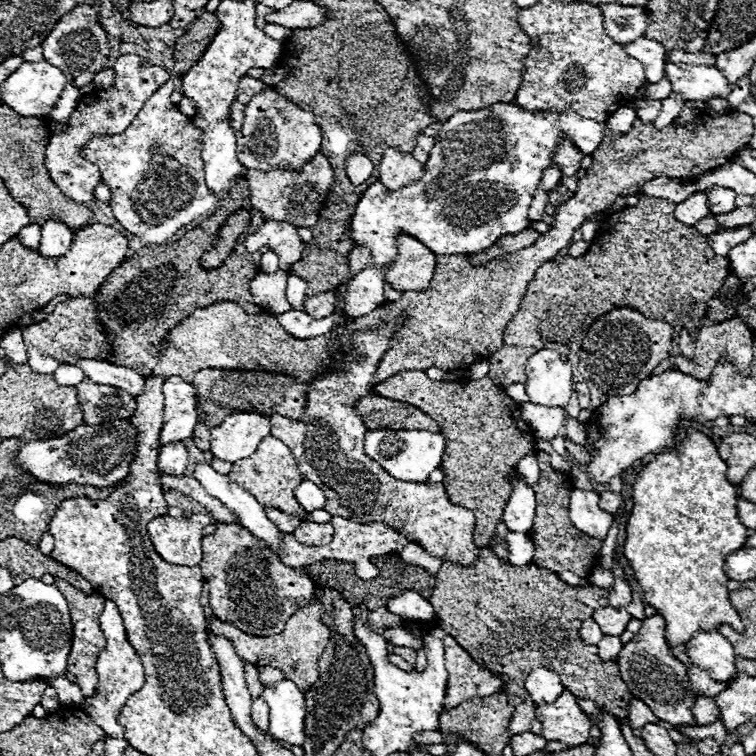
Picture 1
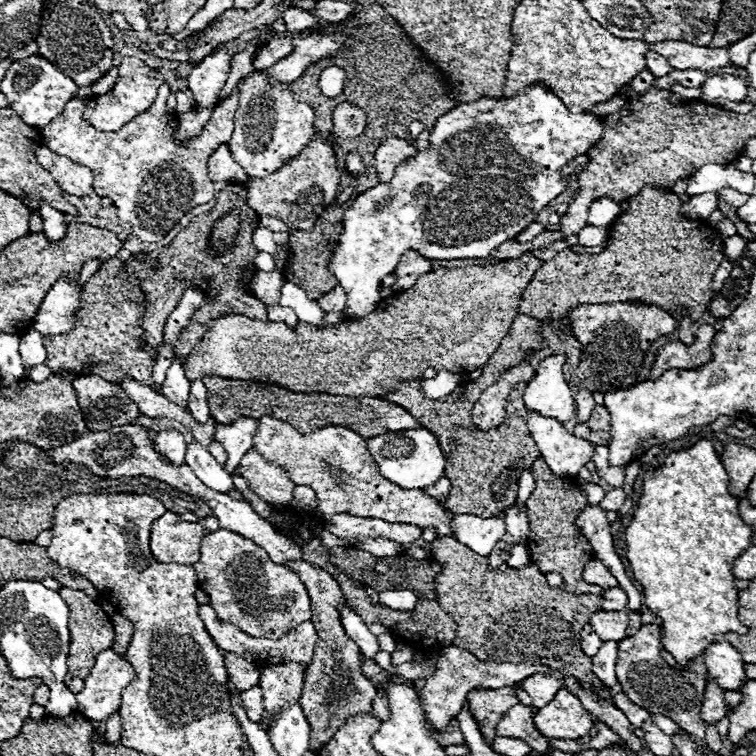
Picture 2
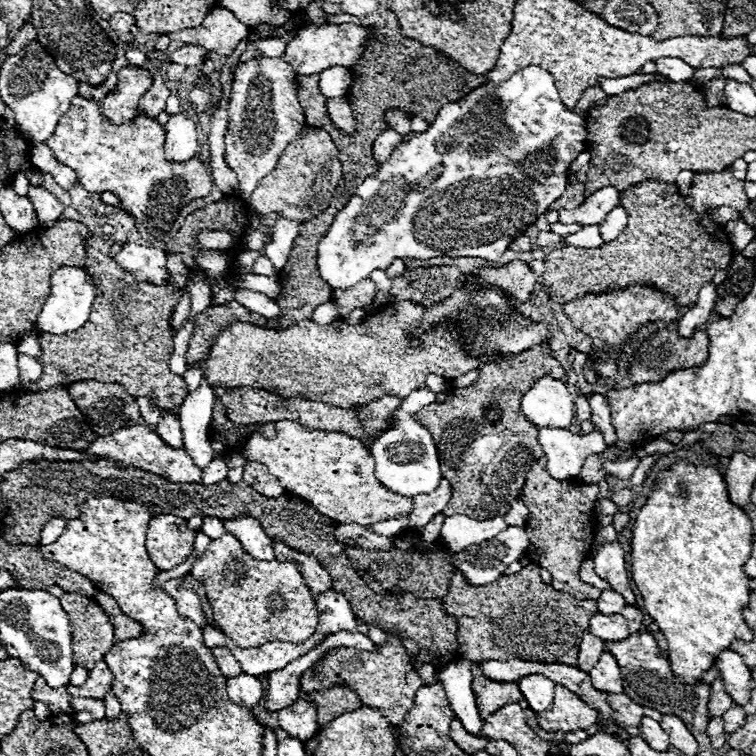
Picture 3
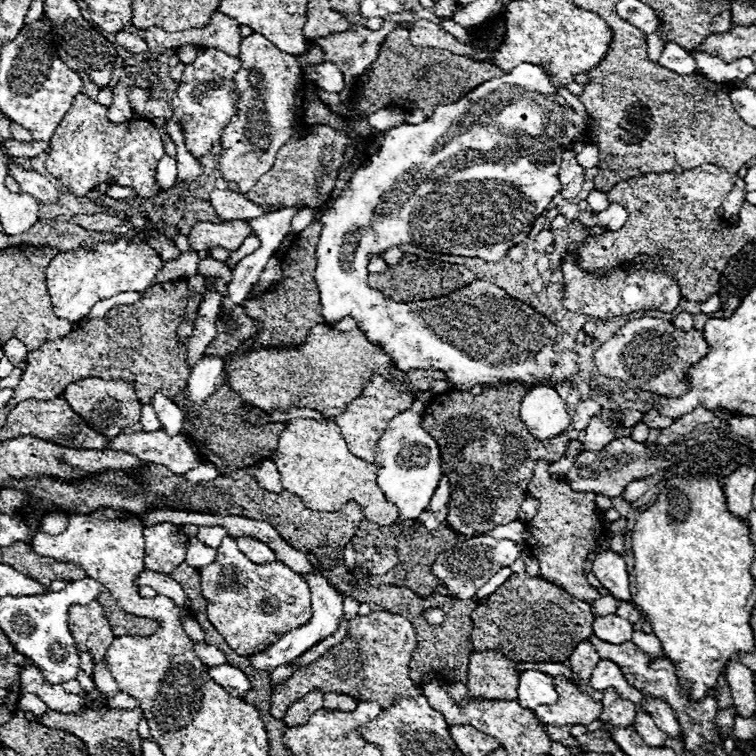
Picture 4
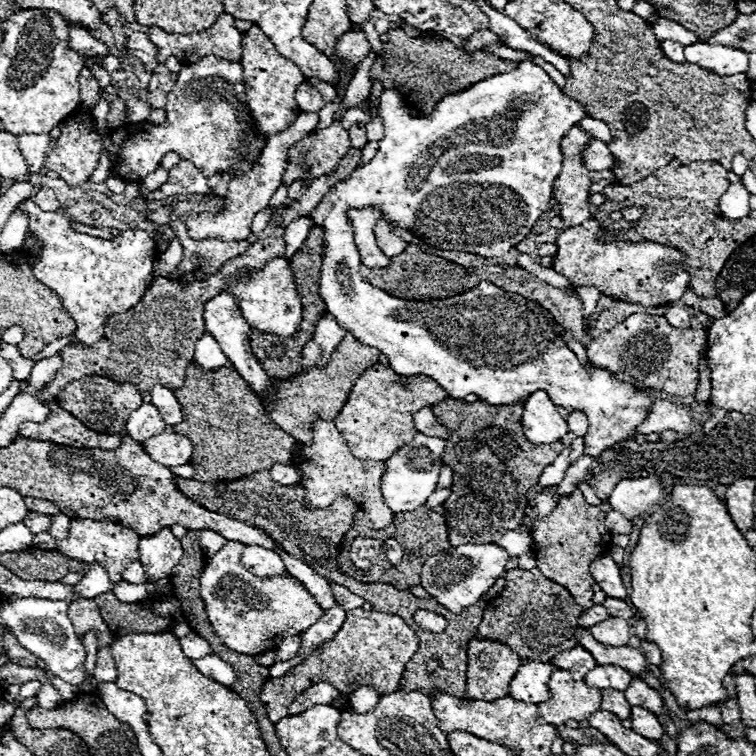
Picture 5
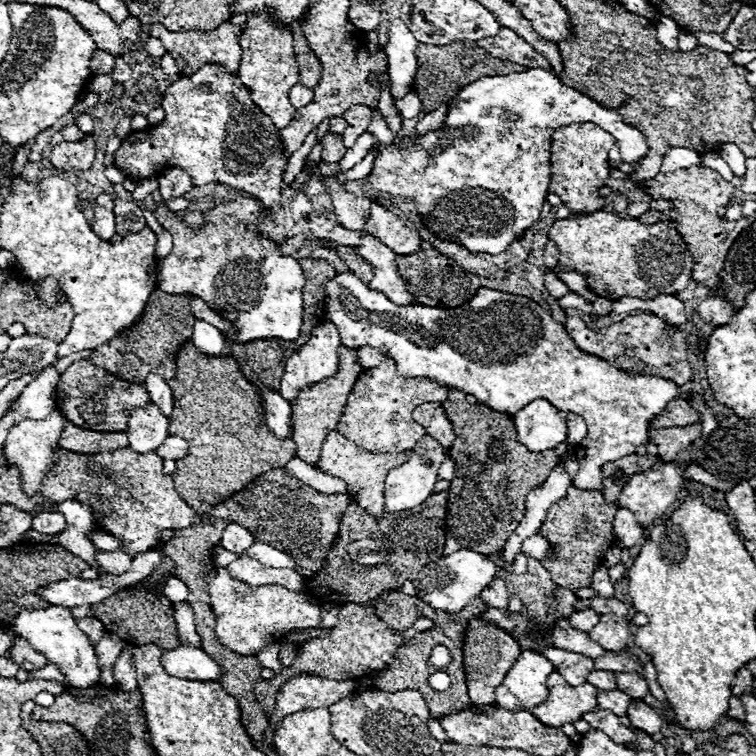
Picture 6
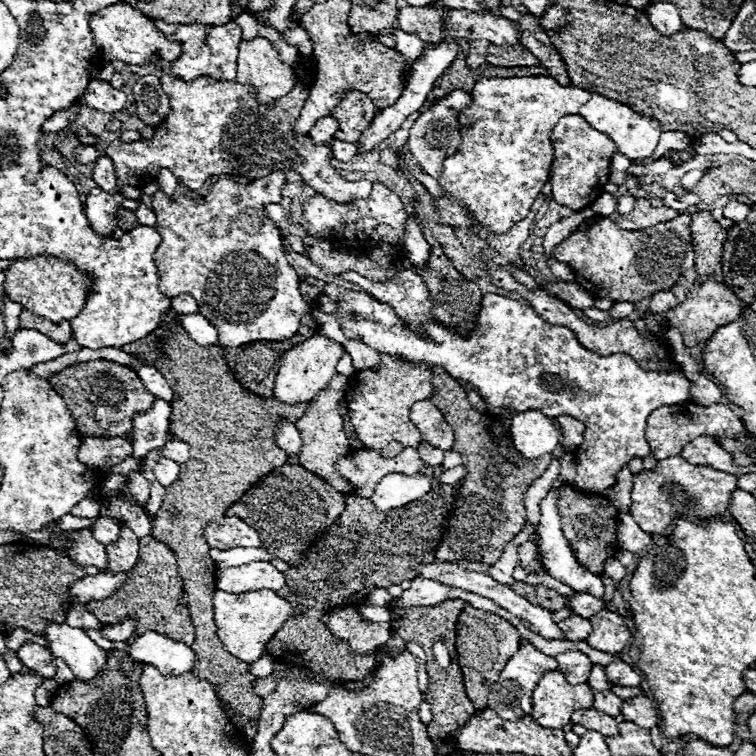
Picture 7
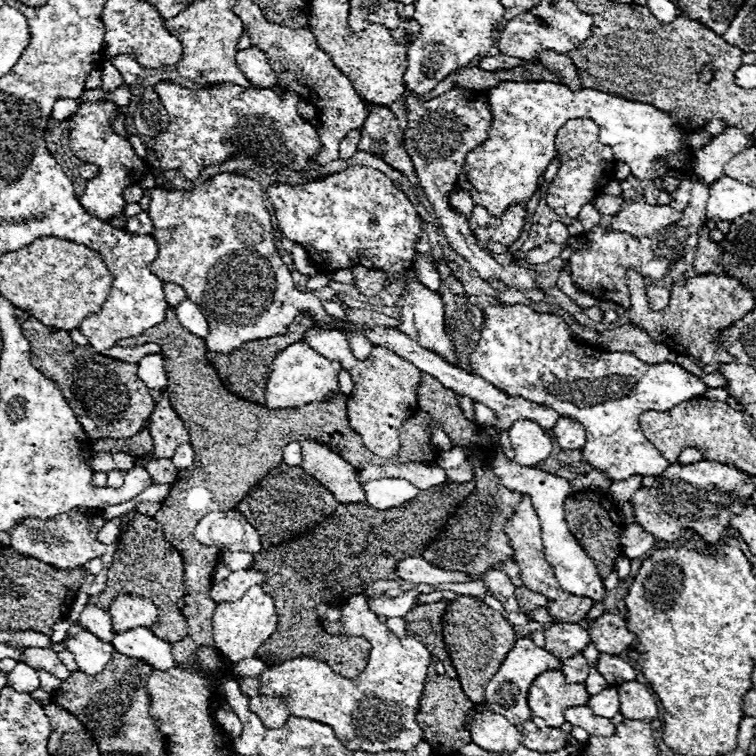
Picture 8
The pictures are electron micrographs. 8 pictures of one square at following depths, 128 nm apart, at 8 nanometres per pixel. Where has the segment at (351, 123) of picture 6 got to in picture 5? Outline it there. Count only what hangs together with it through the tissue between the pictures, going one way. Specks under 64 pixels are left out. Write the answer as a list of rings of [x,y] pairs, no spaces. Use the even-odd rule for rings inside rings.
[[[354,124],[350,130],[348,130],[348,134],[350,134],[350,144],[352,144],[352,148],[360,148],[360,146],[364,146],[368,140],[366,140],[366,128],[364,128],[364,124]]]

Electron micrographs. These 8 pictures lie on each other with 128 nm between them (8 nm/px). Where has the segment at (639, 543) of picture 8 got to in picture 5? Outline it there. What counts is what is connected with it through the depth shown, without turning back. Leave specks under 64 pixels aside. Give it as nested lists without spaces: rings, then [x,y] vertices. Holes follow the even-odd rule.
[[[610,510],[606,516],[606,528],[612,534],[630,534],[632,522],[628,518],[624,518],[624,514],[620,514],[618,510]]]

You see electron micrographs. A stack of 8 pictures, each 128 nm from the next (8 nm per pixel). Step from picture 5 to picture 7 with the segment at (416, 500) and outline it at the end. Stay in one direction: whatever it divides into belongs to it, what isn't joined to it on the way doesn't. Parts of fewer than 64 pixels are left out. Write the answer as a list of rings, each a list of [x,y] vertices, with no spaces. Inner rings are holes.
[[[422,440],[420,446],[418,446],[418,453],[428,472],[432,472],[434,467],[440,465],[442,460],[444,460],[444,450],[434,448],[434,446],[430,446],[430,444],[424,442],[424,440]],[[388,474],[378,482],[370,500],[378,510],[384,512],[422,498],[426,492],[430,492],[430,488],[432,488],[432,480],[426,476]]]

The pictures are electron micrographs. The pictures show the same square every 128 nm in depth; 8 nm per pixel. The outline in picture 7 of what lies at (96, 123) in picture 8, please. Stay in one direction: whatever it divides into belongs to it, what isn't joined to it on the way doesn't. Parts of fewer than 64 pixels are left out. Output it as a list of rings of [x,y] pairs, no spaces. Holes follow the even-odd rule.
[[[162,74],[160,76],[162,82],[162,90],[166,92],[168,100],[170,100],[170,112],[166,116],[166,122],[162,122],[162,126],[156,128],[154,138],[144,142],[132,142],[126,144],[122,140],[114,140],[106,146],[104,156],[112,158],[114,162],[114,170],[116,170],[117,189],[115,193],[107,193],[96,186],[89,194],[87,194],[86,202],[84,202],[84,210],[86,216],[92,224],[92,228],[100,234],[100,236],[110,236],[116,228],[117,210],[121,207],[123,196],[120,194],[122,186],[134,186],[134,188],[142,188],[144,184],[155,181],[156,176],[162,168],[168,168],[186,188],[190,190],[198,190],[202,188],[202,184],[208,180],[208,176],[246,176],[250,180],[258,180],[262,176],[268,176],[270,172],[276,170],[296,170],[304,180],[308,180],[308,184],[338,202],[346,202],[352,196],[364,198],[370,194],[370,182],[362,180],[362,182],[346,182],[342,180],[336,170],[330,166],[330,148],[328,146],[318,146],[312,142],[310,136],[306,138],[298,138],[292,134],[292,126],[296,122],[296,118],[300,116],[300,110],[308,98],[308,92],[300,86],[296,86],[294,90],[290,90],[290,94],[274,100],[272,106],[268,104],[260,104],[256,98],[256,90],[248,84],[240,84],[240,82],[232,82],[232,80],[212,80],[212,78],[196,78],[192,82],[184,82],[178,80],[174,76]],[[80,144],[74,148],[74,156],[78,162],[86,164],[86,162],[96,162],[98,160],[98,150],[96,146],[86,146],[86,144]]]

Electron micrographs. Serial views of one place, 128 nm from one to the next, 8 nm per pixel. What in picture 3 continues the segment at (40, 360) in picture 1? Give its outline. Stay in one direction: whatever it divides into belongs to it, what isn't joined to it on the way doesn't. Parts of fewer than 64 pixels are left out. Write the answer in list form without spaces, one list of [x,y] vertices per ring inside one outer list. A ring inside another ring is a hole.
[[[30,332],[22,336],[17,344],[18,352],[37,358],[42,352],[38,338],[36,332]]]

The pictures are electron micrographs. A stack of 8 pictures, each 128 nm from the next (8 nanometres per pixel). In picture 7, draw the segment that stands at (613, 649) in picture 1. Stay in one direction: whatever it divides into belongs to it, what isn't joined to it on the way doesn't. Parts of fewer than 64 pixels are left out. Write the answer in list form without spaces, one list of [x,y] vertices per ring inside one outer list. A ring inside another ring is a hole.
[[[592,664],[592,670],[588,674],[588,684],[594,692],[602,692],[602,690],[612,688],[612,682],[608,680],[608,676],[604,674],[604,668],[600,664]]]

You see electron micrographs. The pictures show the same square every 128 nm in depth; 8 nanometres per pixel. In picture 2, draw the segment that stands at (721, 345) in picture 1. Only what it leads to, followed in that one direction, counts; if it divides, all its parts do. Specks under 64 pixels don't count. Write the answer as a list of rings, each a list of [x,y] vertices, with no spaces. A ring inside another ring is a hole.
[[[702,324],[695,334],[694,344],[686,346],[680,340],[670,340],[666,342],[654,362],[652,362],[652,370],[648,372],[648,380],[660,378],[666,370],[670,368],[684,368],[684,370],[692,370],[698,368],[706,362],[712,360],[712,350],[710,350],[710,342],[714,338],[714,326],[710,324]]]

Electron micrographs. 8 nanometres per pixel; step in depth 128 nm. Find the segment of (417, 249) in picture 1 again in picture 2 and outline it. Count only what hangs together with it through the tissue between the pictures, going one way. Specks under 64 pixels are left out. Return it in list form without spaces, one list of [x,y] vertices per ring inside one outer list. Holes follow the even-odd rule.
[[[410,250],[406,252],[398,266],[396,266],[396,284],[394,284],[394,290],[408,290],[410,286],[416,284],[416,280],[422,276],[422,274],[428,274],[430,272],[430,260],[420,256],[418,252]]]

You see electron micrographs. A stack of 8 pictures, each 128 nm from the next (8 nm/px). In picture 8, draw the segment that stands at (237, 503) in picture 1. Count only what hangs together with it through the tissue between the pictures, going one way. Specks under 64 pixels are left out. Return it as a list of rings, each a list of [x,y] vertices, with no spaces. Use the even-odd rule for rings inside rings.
[[[184,298],[178,306],[176,306],[176,316],[178,316],[178,322],[190,330],[192,334],[196,334],[198,338],[204,338],[208,334],[208,322],[204,318],[204,314],[200,312],[200,308],[190,302],[188,298]]]

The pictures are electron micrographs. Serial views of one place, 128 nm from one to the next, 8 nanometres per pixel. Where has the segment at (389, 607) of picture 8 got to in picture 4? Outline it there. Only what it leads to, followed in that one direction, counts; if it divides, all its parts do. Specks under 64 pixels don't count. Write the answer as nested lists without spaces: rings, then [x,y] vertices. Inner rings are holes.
[[[478,536],[460,540],[454,548],[442,552],[432,564],[432,574],[448,588],[450,596],[456,600],[472,600],[476,592],[504,566],[510,566],[516,558],[520,558],[520,550],[512,540],[496,540],[492,536]]]

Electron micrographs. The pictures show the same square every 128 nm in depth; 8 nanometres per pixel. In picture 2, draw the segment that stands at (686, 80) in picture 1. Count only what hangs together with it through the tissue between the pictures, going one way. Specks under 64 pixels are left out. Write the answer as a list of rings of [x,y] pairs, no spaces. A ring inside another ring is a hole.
[[[722,74],[712,76],[702,84],[702,102],[712,104],[716,98],[726,98],[732,102],[746,102],[748,98],[748,86],[738,76]]]

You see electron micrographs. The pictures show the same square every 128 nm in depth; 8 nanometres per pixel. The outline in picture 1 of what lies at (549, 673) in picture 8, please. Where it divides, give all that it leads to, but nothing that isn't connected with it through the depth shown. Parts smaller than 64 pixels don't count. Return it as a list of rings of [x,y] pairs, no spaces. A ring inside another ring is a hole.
[[[564,690],[556,702],[536,706],[536,718],[542,722],[542,736],[568,746],[580,746],[588,740],[592,720],[580,710],[572,692]]]

